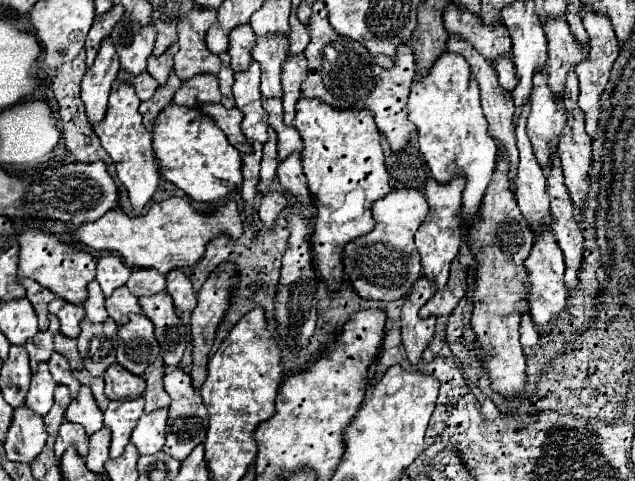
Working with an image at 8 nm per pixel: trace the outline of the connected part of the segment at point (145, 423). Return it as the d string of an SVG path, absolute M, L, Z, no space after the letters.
M154 411L142 415L136 429L132 431L132 443L140 455L158 453L166 439L166 411Z

